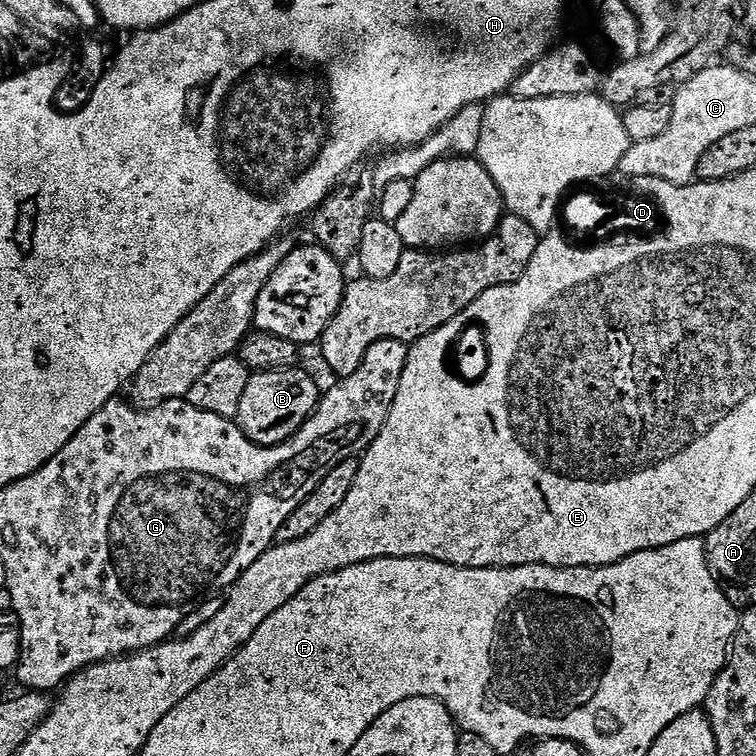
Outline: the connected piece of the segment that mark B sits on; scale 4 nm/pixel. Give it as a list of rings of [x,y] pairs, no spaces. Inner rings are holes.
[[[297,366],[286,370],[252,373],[250,382],[246,382],[246,391],[242,393],[242,402],[235,419],[242,434],[246,434],[250,442],[261,444],[263,448],[285,444],[312,417],[320,402],[322,388],[316,385],[310,373],[302,369]]]

